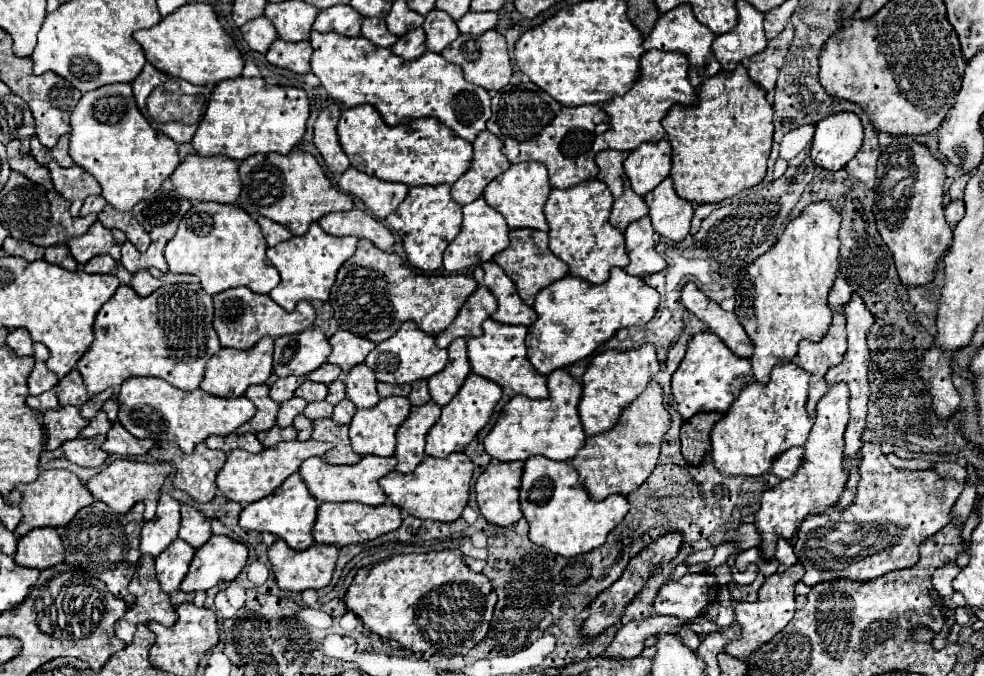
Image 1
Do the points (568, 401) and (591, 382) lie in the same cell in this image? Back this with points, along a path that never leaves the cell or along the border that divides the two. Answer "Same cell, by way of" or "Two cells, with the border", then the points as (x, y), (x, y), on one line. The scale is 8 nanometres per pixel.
Two cells, with the border (580, 381), (582, 386), (582, 396), (578, 405), (578, 411), (579, 418), (581, 419), (584, 431), (586, 432), (587, 436)

